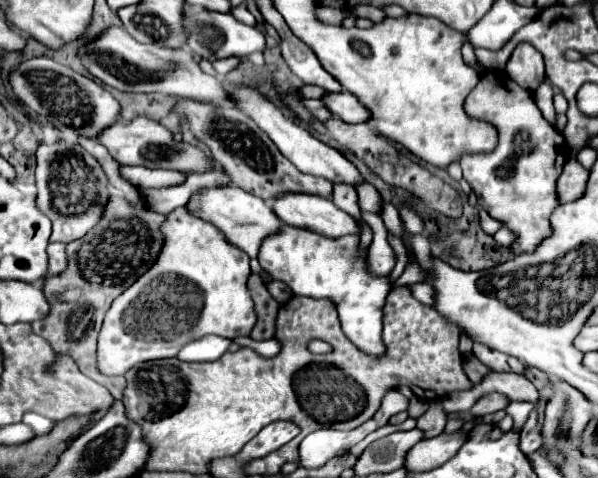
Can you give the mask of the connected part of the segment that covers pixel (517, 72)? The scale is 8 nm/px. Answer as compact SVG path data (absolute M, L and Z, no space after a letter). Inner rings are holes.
M518 44L506 64L506 74L522 88L534 92L544 80L542 54L532 44Z

